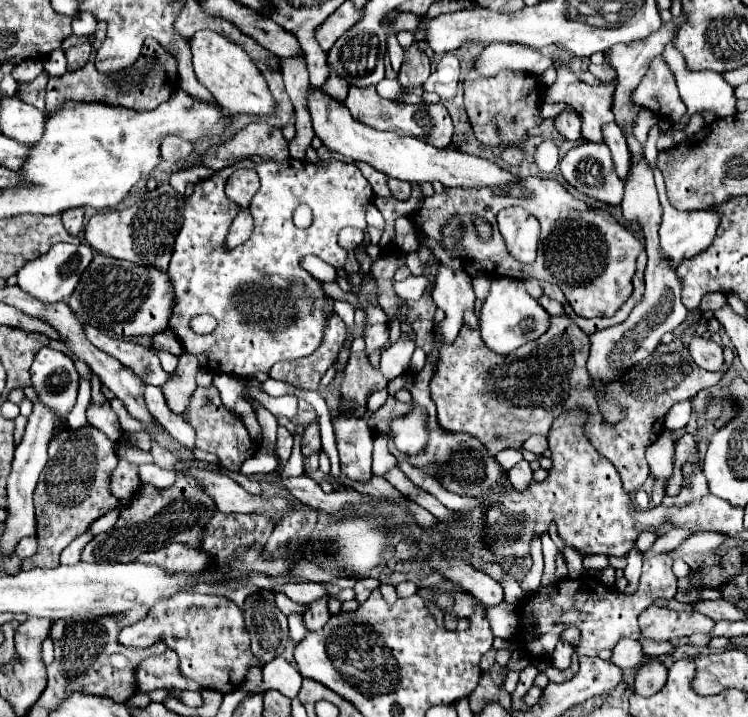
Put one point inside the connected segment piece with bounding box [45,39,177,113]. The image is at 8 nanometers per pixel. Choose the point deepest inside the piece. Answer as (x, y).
(156, 81)

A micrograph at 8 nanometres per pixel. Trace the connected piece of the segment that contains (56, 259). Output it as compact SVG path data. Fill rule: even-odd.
M57 243L51 251L47 251L43 257L37 257L35 261L27 261L23 269L19 269L19 287L33 297L39 297L41 301L67 301L73 293L79 275L83 269L91 263L93 253L89 245L75 245L75 243Z

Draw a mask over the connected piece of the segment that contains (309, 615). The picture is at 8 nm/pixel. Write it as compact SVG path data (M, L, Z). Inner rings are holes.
M323 595L321 599L315 599L313 603L309 603L309 609L303 615L307 629L321 629L329 621L327 601L329 601L329 595Z

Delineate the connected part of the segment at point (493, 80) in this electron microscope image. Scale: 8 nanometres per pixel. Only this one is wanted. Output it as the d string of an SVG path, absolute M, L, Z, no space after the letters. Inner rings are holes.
M471 67L463 79L465 109L475 137L485 145L517 145L527 137L527 129L541 123L539 117L539 99L541 87L531 85L533 79L517 71L499 71L493 77L483 77L477 73L477 67Z

